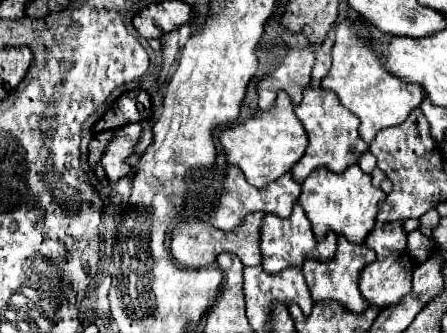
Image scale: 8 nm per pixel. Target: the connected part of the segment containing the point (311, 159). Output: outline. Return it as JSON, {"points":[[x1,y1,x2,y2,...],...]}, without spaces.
{"points":[[311,86,305,92,303,102,299,106,295,106,295,114,303,122,305,132,309,136,309,146,307,146,303,158,291,170,291,174,297,182,303,182,315,168,327,168,327,170,339,174,339,172,347,170,349,166,357,164,361,154,369,150,369,144,363,142,363,138,359,136,359,118,355,118,351,112,347,112,339,104,335,94,329,94,321,88]]}

